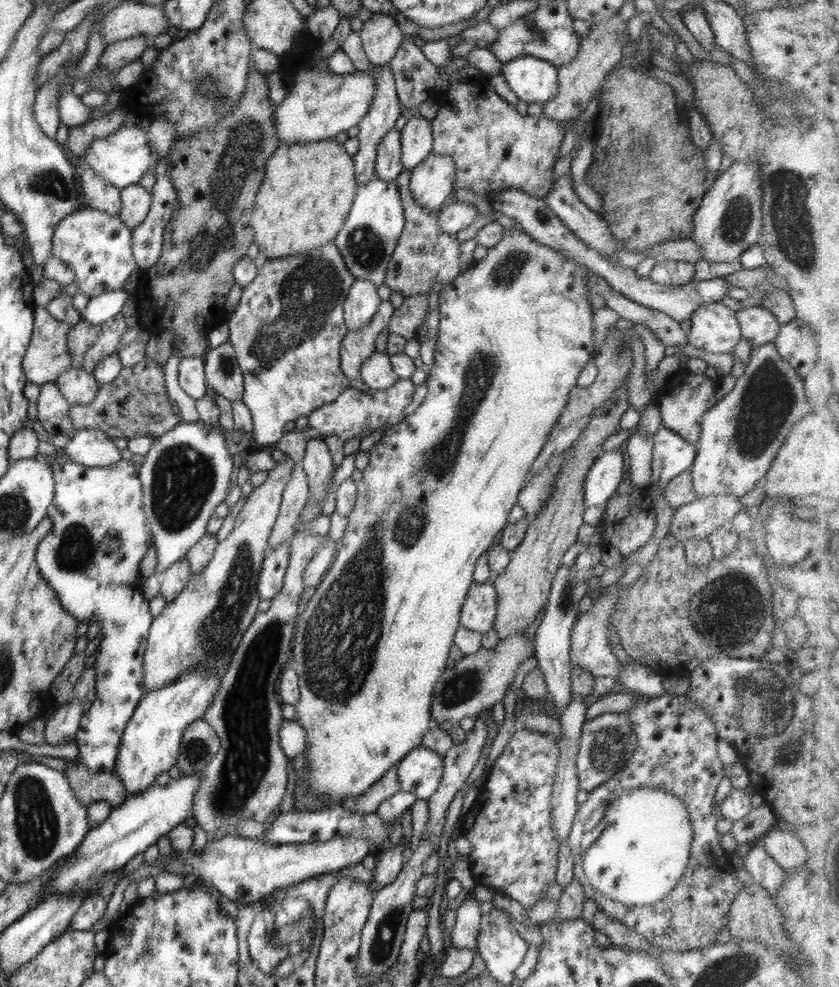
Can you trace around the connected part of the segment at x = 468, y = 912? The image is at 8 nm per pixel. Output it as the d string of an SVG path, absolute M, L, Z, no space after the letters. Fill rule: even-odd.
M472 891L466 894L465 900L456 909L456 924L452 930L452 945L476 949L476 937L482 920L480 905L481 902L478 902Z

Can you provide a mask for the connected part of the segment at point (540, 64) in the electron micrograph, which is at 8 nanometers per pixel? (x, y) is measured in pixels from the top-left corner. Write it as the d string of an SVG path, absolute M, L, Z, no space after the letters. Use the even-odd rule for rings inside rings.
M518 56L503 64L501 74L518 99L528 104L544 104L559 90L558 68L534 56Z

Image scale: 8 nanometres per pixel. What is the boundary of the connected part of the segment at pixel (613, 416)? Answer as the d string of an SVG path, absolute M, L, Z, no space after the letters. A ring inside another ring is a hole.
M628 377L623 382L623 386L615 390L612 397L591 413L590 422L582 431L580 438L572 448L568 449L569 459L561 466L557 474L554 492L551 492L551 497L543 505L543 509L536 518L531 520L522 543L511 552L508 567L494 580L493 586L498 600L493 629L496 630L500 640L512 636L515 632L524 633L532 630L531 624L536 614L547 604L554 575L560 567L560 560L566 554L566 550L577 543L578 530L582 524L585 524L583 516L586 505L583 497L583 482L591 464L602 456L604 442L620 428L620 417L630 407L626 386Z

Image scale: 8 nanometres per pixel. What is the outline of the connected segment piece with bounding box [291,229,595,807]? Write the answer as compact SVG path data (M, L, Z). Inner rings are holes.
M504 229L502 240L487 250L486 256L461 272L439 293L439 324L434 349L434 365L426 384L428 393L422 404L400 423L390 427L368 451L368 466L357 482L356 502L348 516L348 525L332 562L331 568L316 586L316 593L297 619L293 634L292 652L296 654L294 668L299 676L300 698L294 705L297 720L306 731L307 773L305 791L322 804L341 805L352 797L362 796L380 780L390 767L396 765L413 748L420 747L422 737L432 727L431 702L438 679L447 670L450 647L460 624L461 608L473 584L473 573L478 558L498 541L501 531L508 526L510 511L517 505L518 493L529 481L528 473L540 451L545 447L558 417L566 408L570 391L577 386L577 378L594 355L593 307L588 299L589 288L585 277L591 270L569 260L560 252L537 243L522 229Z

